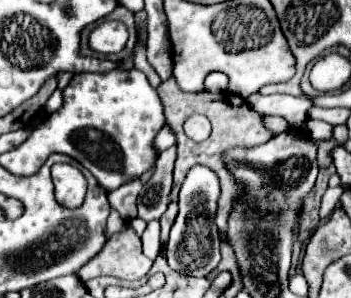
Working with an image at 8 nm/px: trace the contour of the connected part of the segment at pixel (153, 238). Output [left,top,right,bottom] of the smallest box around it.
[141,221,161,259]

